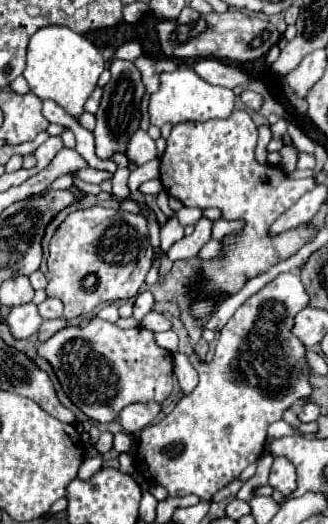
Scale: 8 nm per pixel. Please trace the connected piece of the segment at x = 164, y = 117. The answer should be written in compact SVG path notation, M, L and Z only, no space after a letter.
M179 68L175 72L161 74L161 88L151 94L149 118L151 124L181 124L181 122L205 122L211 118L229 118L233 112L235 94L229 88L207 84L191 68Z

